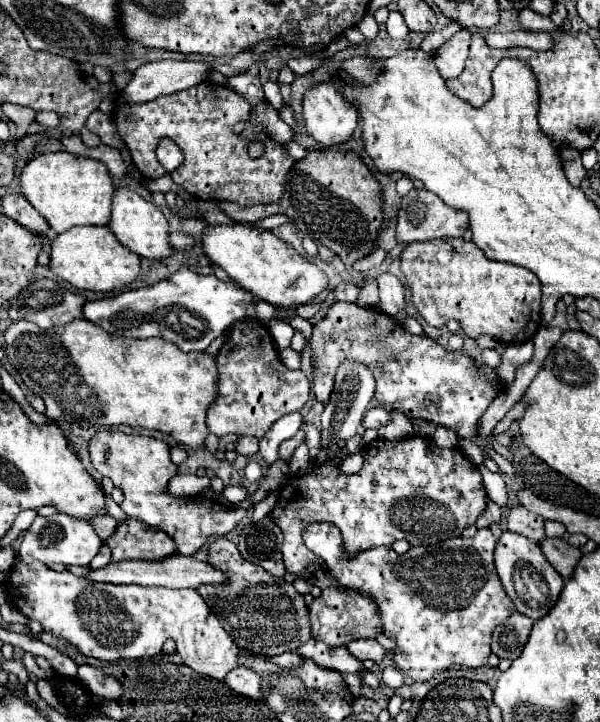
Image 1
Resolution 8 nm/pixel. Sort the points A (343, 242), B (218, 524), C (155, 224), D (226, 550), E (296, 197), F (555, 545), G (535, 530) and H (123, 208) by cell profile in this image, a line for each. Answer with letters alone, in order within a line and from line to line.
A E
B
C H
D
F
G

